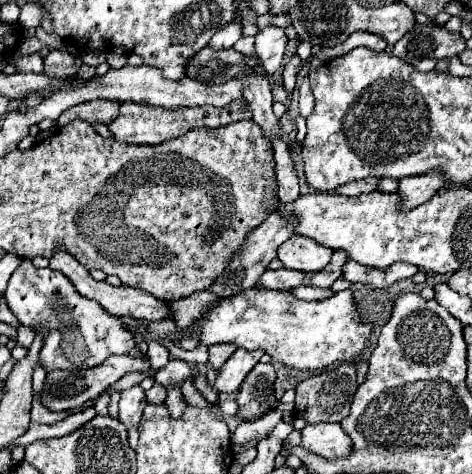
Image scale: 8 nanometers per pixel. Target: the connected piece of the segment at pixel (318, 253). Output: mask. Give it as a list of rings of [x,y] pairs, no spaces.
[[[292,235],[286,243],[278,247],[278,259],[282,261],[282,265],[304,273],[316,273],[324,269],[332,253],[332,249],[322,247],[320,243],[300,235]]]

